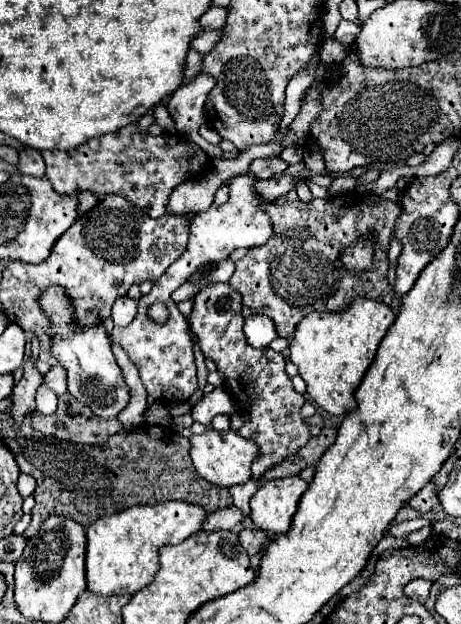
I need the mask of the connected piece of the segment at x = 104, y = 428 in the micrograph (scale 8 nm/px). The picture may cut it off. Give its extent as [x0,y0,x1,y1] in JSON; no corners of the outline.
[30,393,122,443]

